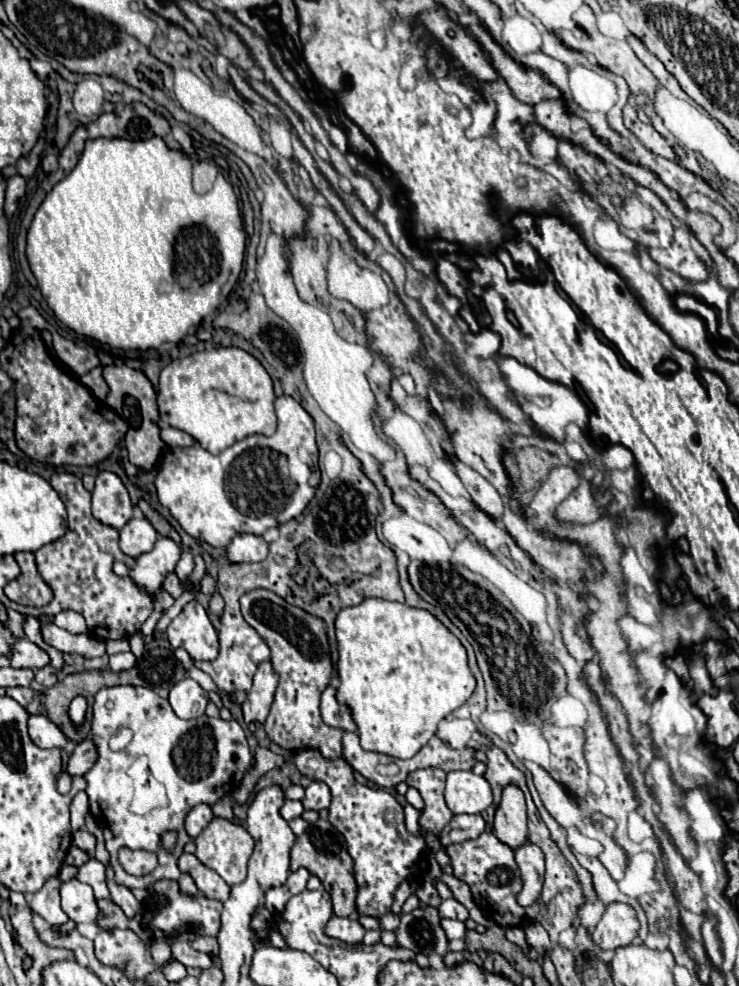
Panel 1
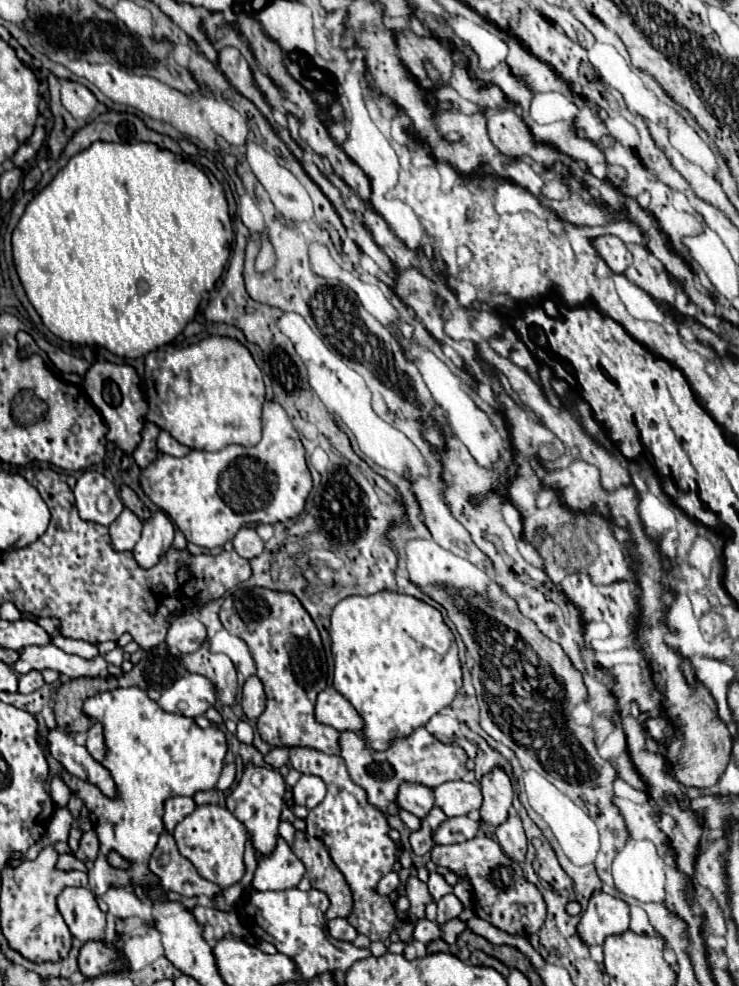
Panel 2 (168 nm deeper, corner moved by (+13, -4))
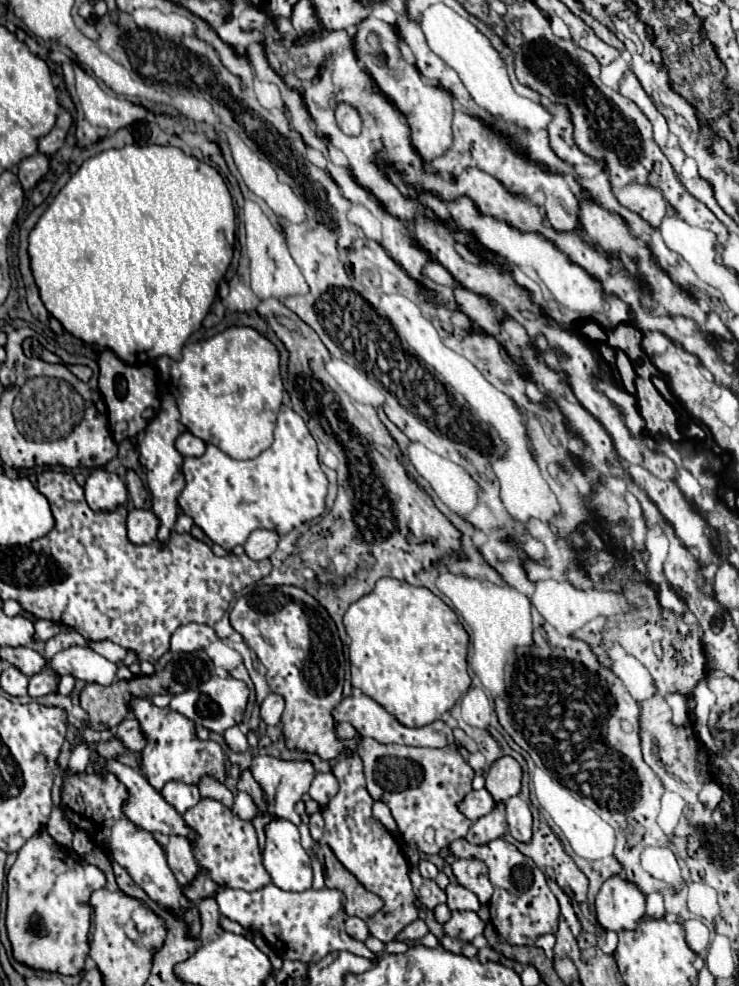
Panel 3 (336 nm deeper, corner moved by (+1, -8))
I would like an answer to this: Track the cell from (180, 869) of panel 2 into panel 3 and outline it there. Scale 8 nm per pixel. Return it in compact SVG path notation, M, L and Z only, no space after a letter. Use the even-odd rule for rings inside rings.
M171 836L167 842L167 848L165 848L165 854L167 854L167 864L169 864L171 872L175 874L177 882L181 886L189 884L199 868L197 862L193 860L191 844L187 840L183 840L181 836Z

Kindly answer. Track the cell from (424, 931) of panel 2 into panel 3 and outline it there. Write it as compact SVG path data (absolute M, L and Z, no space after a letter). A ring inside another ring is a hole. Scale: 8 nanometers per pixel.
M415 920L415 922L411 922L409 926L405 926L399 934L397 934L397 938L395 940L401 940L401 942L415 942L415 940L421 940L425 934L429 932L429 928L427 928L427 924L423 922L423 920Z

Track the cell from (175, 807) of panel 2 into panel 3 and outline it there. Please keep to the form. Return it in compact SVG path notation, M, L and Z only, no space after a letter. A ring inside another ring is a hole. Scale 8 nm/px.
M169 780L163 788L161 788L161 796L179 812L185 814L187 808L195 806L199 802L199 790L195 784L185 784L185 782L177 782L177 780Z

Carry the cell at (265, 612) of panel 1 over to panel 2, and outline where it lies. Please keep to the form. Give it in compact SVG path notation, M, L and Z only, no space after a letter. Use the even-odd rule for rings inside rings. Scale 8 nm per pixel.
M235 588L223 600L219 618L223 628L229 634L245 640L249 650L253 652L253 658L257 664L257 676L263 682L265 694L267 694L267 706L263 714L257 718L257 732L263 738L263 742L271 746L287 746L287 748L307 746L319 752L339 754L339 744L337 744L339 732L335 732L331 726L319 724L313 716L315 698L327 686L327 666L323 664L325 652L319 638L319 630L313 624L307 610L301 606L301 602L287 592L273 592L267 588Z

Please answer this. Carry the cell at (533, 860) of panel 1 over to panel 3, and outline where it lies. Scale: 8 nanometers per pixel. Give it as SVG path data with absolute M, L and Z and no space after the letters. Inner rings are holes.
M511 796L505 802L505 808L507 808L507 824L509 824L511 836L519 842L531 840L531 810L529 810L529 804L521 796Z

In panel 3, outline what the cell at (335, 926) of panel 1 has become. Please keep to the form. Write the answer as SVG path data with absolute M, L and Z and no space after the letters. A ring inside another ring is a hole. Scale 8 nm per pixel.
M347 918L347 934L357 940L365 940L369 936L369 930L361 918Z

